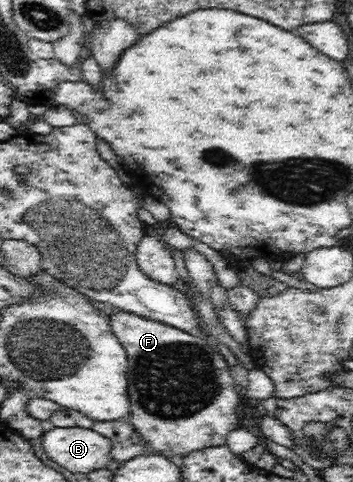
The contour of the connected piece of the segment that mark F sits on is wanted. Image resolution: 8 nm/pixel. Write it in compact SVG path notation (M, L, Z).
M128 311L113 312L109 318L109 325L128 354L132 414L127 419L134 425L138 435L146 441L146 446L154 448L154 453L170 459L172 456L185 457L201 448L227 444L229 432L241 426L238 404L243 395L230 375L229 364L219 350L208 343L205 336L192 335L169 324Z

